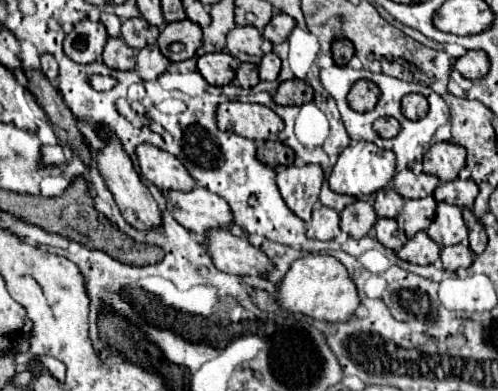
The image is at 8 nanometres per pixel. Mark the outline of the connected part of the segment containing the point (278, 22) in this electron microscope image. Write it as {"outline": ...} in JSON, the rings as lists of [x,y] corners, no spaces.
{"outline":[[[277,13],[269,21],[269,25],[263,29],[263,37],[269,39],[273,45],[275,43],[283,43],[289,37],[289,33],[291,33],[293,27],[295,27],[295,19],[293,17],[289,17],[285,13]]]}

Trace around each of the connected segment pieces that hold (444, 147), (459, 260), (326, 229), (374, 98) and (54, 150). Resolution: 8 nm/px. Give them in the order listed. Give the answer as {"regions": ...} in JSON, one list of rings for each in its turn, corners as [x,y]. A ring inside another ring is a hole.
{"regions":[[[[435,143],[423,155],[423,171],[429,175],[435,175],[441,183],[457,179],[457,173],[463,167],[465,167],[465,149],[461,145],[455,145],[455,143]]],[[[457,243],[441,249],[441,261],[447,271],[457,271],[459,267],[469,267],[473,263],[473,253],[467,245]]],[[[315,207],[313,219],[307,225],[307,237],[319,239],[319,241],[331,241],[339,235],[339,213],[329,207]]],[[[357,81],[349,95],[347,95],[347,101],[349,101],[349,107],[359,111],[359,113],[365,113],[365,111],[371,111],[377,101],[379,101],[379,87],[373,83],[373,81]]],[[[43,145],[43,147],[41,147],[41,157],[39,157],[39,163],[41,163],[43,167],[61,165],[61,163],[63,163],[63,149],[61,149],[59,145],[55,145],[55,147]]]]}

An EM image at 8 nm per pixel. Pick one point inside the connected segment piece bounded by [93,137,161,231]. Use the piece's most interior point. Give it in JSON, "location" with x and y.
{"location":[138,208]}

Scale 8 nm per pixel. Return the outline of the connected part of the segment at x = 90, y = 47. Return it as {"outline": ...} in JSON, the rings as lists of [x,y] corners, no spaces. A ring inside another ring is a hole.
{"outline":[[[89,19],[77,23],[73,31],[63,41],[63,51],[75,63],[93,63],[107,43],[107,29],[103,23],[93,23]]]}

